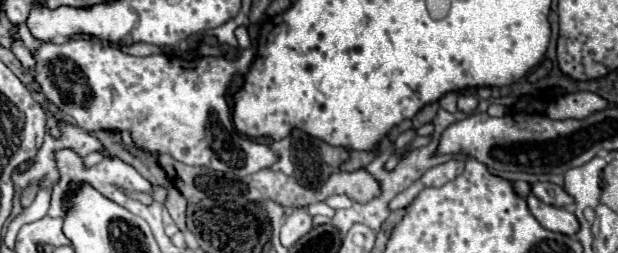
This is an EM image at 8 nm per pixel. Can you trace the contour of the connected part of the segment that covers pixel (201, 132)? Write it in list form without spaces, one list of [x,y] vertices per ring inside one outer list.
[[[78,38],[68,42],[44,42],[40,48],[34,48],[32,56],[36,60],[36,66],[32,68],[32,76],[48,102],[52,102],[62,114],[70,116],[84,130],[130,132],[134,144],[146,154],[170,154],[174,160],[188,166],[204,166],[216,172],[230,172],[236,178],[244,178],[262,168],[268,168],[276,160],[274,152],[268,146],[250,140],[234,130],[228,108],[228,84],[234,72],[244,74],[248,70],[254,54],[256,50],[248,48],[230,62],[222,56],[186,60],[160,54],[136,58],[98,40]]]

